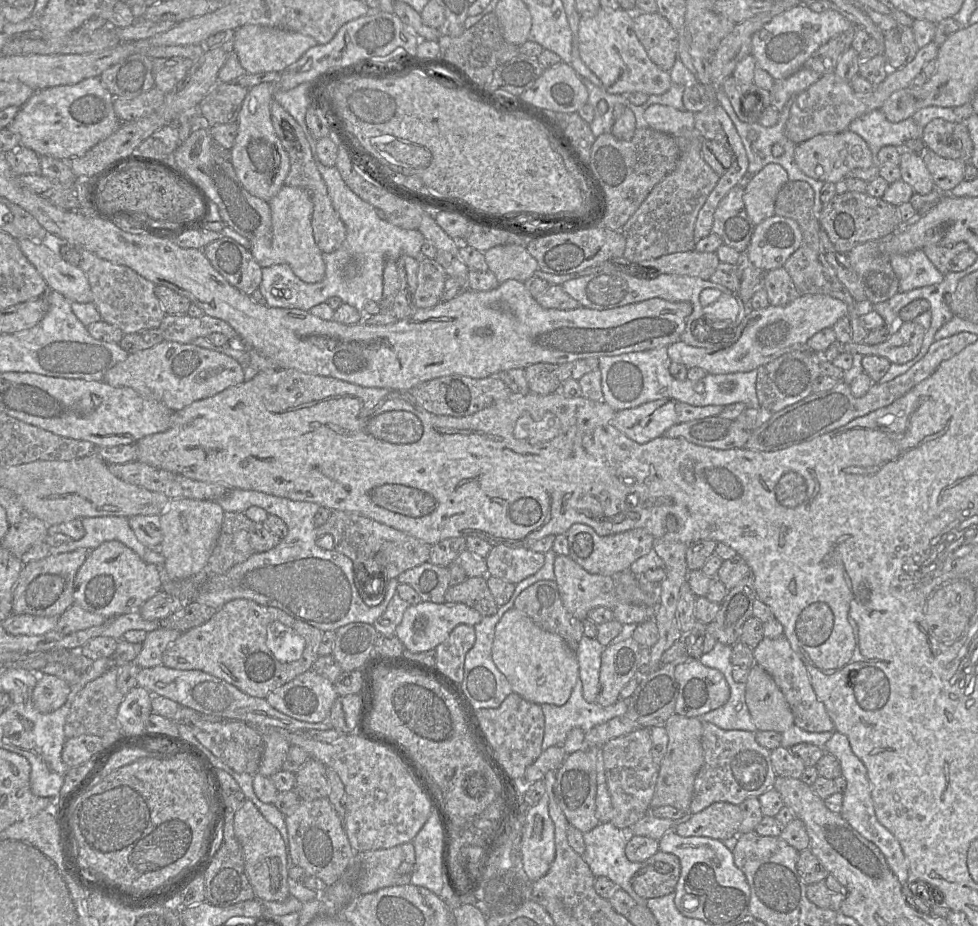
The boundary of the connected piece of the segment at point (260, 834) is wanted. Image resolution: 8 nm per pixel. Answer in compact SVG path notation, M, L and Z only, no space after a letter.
M245 799L234 815L234 832L239 841L245 863L245 871L256 899L284 901L290 896L288 865L285 844L278 829L269 823L254 803Z

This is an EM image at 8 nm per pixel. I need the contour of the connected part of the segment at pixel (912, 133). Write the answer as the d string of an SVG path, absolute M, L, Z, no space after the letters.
M880 109L856 118L850 123L848 130L865 140L875 162L882 147L889 145L901 147L909 139L923 138L923 128L912 117L892 123Z

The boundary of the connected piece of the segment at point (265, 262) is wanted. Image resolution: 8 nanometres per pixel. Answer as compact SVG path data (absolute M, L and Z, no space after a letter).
M284 185L268 204L271 210L271 230L264 237L250 241L249 251L255 261L261 268L287 264L305 283L317 283L323 280L325 263L312 232L313 203L308 191Z

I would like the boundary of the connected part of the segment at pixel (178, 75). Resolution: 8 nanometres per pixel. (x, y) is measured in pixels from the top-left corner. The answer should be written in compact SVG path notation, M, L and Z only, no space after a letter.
M183 57L153 59L155 87L165 94L168 93L186 76L193 63L191 59Z

